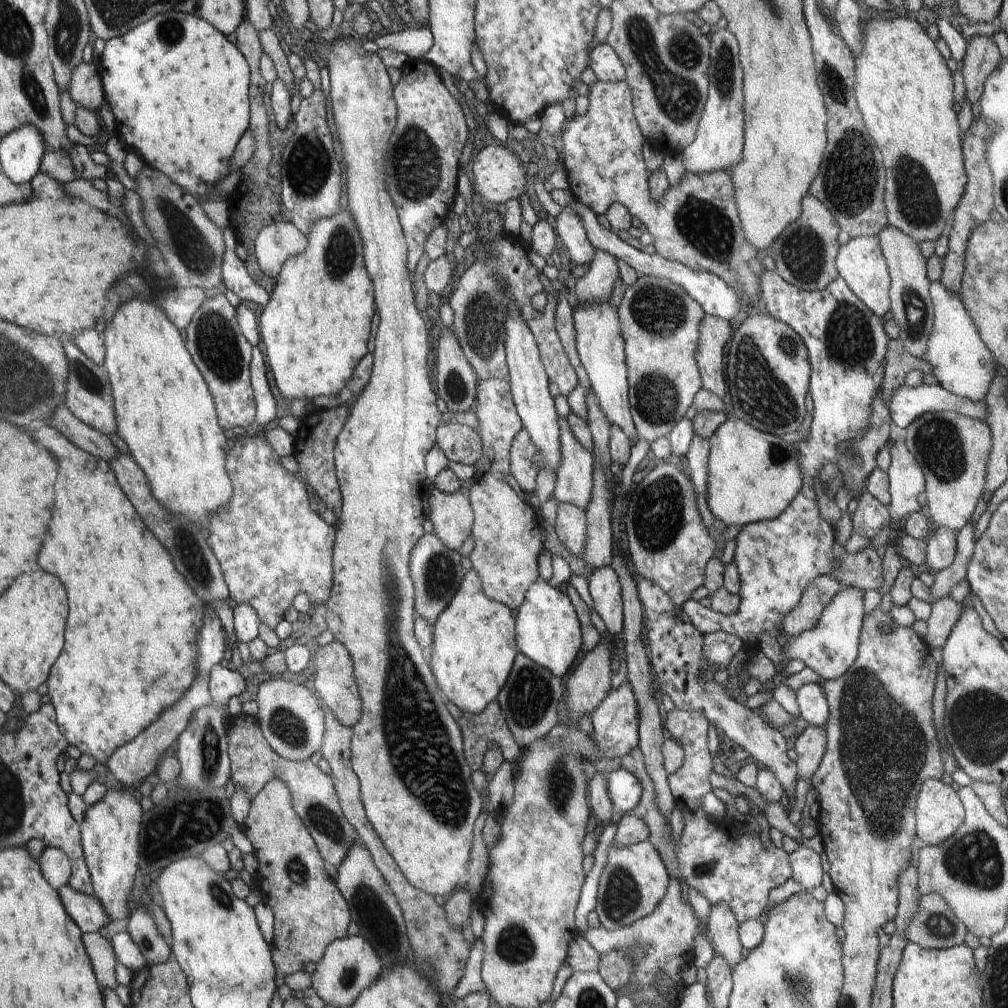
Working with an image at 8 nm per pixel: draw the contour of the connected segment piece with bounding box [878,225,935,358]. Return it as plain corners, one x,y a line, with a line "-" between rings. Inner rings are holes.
892,225
885,226
878,234
879,245
886,259
891,285
889,297
891,312
901,333
899,339
912,356
921,358
925,353
928,337
933,329
935,310
929,293
931,280
927,277
927,260
920,253
918,243

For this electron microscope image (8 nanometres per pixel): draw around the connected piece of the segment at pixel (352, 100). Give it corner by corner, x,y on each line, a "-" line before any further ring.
340,35
332,41
315,40
312,46
318,50
319,54
326,61
326,66
330,78
330,93
332,97
333,113
336,124
336,132
340,140
340,148
342,148
342,156
344,156
344,164
346,164
346,190
348,194
349,213
352,215
353,221
356,223
360,236
363,240
363,257
368,276
371,278
375,290
375,308
380,316
380,324
375,338
375,350
373,353
373,371
371,372
370,382
364,387
364,390
358,395
354,404
351,404
350,416
344,423
343,429
337,436
337,441
334,447
335,458
335,473
343,498
343,507
338,522
335,523
335,545
333,548
333,585
331,588
332,594
327,602
327,613
325,615
326,622
330,632
334,635
334,640
338,641
346,647
346,650
351,654
353,660
353,673
357,682
359,695
362,701
362,714
358,722
352,727
353,733
351,736
351,767
358,777
361,788
361,799
365,808
366,816
370,824
374,827
376,834
384,843
385,849
392,855
394,862
402,871
402,874
408,879
408,882
417,889
427,892
433,897
436,894
450,894
458,886
462,884
468,865
470,862
470,851
472,850
472,828
474,821
478,818
480,812
483,811
483,798
476,790
474,783
471,781
470,767
468,766
465,754
463,753
463,736
456,722
456,719
448,712
447,703
445,702
443,692
437,685
435,676
433,675
428,653
422,650
419,642
416,640
414,625
415,625
415,588
413,580
410,576
409,562
411,552
416,542
424,535
422,524
428,519
429,514
429,494
428,482
425,467
425,456
430,452
430,449
436,444
437,428
440,424
441,413
436,407
437,396
432,390
430,383
430,374
428,374
428,334
426,324
419,310
414,305
414,290
412,290
412,282
410,281
411,273
407,269
408,245
398,218
392,198
388,196
386,190
386,170
384,170
384,154
386,154
386,144
394,132
397,123
397,104
393,97
393,85
390,83
387,66
384,64
378,54
370,53
364,49
360,40
355,40
354,37
348,36
348,42
342,39

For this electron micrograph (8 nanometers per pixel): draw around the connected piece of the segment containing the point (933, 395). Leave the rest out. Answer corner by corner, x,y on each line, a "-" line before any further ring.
903,384
894,392
889,411
896,426
907,428
918,415
938,411
952,411
984,421
988,405
984,401
974,402
956,396
940,385
922,384
910,388

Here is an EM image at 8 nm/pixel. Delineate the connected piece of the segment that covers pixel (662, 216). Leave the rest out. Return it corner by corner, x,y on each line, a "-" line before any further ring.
625,80
615,83
597,81
596,84
590,88
587,96
588,100
590,101
590,109
588,114
582,117
574,116
574,118
567,119
564,124
564,128
562,128
562,132
560,132
557,144
564,155
564,166
567,171
568,186
574,198
580,201
583,205
586,205
590,210
593,210
597,215
604,214
611,204
623,204
630,211
632,216
636,216
636,218
641,220
641,223
644,224
644,226
647,226
650,234
652,234
654,237
654,243
652,245
654,252
657,252
660,256
663,256
668,260
682,263
684,266
687,266
692,270
714,273
728,286
732,287
733,292
740,300
742,300
743,306
748,305
751,308
756,303
761,304
761,284
759,283
760,278
752,271
752,269
750,269
750,260
752,260
752,258
762,258
763,253
761,253
755,246
752,246
752,243
748,242
748,239
745,237
743,226
741,225
741,220
739,219
739,212
735,201
735,186
733,185
731,176
726,174
726,171
712,171
711,173
704,174
692,174
685,172
685,175
683,176
683,179
680,181
679,185
670,185
669,189
664,195
664,198
661,201
655,201
649,194
648,172
646,171
644,157
642,156
642,144
644,144
645,138
641,133
640,127
638,126
638,123
635,119
632,91
630,90
628,83

